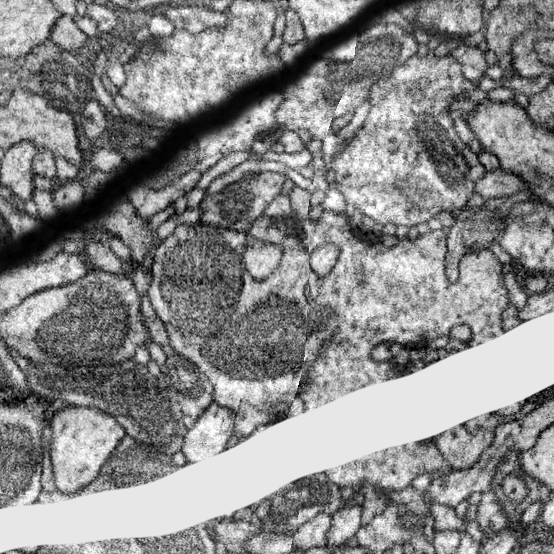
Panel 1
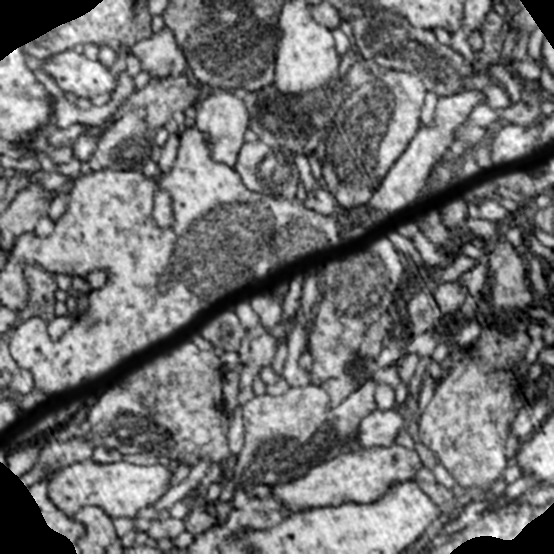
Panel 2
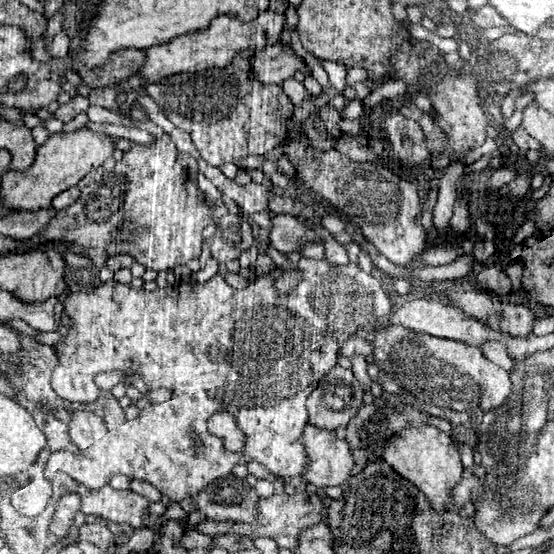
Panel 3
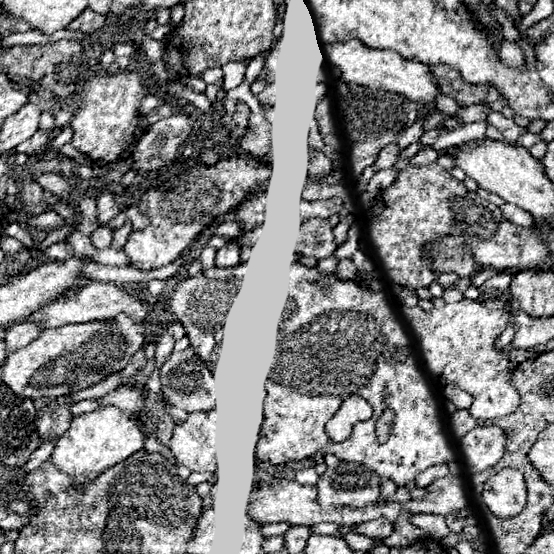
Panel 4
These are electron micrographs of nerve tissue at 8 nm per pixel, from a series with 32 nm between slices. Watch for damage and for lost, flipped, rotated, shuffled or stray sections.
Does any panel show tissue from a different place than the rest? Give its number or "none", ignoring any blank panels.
none

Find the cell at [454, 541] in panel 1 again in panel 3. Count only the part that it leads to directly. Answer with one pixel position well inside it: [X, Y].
[95, 533]

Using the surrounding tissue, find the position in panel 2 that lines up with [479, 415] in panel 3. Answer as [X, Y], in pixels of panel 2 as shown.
[376, 68]

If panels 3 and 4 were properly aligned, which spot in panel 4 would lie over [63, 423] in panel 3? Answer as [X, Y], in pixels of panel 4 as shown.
[507, 440]

